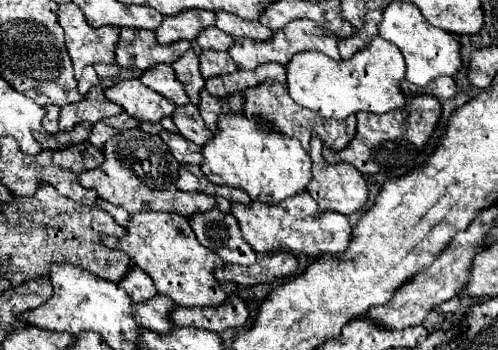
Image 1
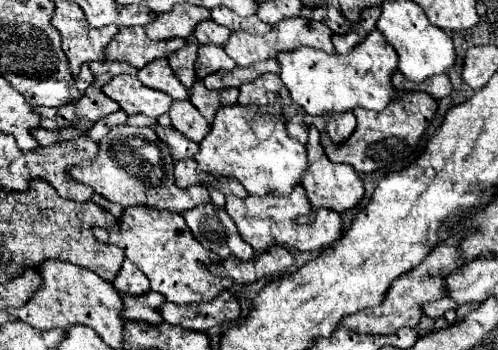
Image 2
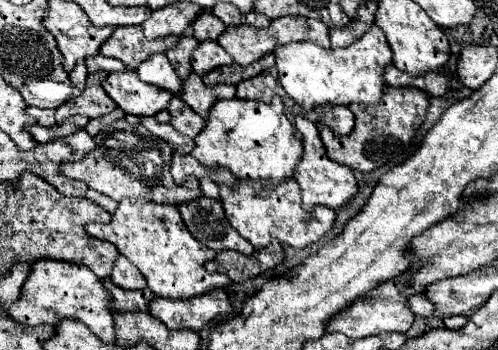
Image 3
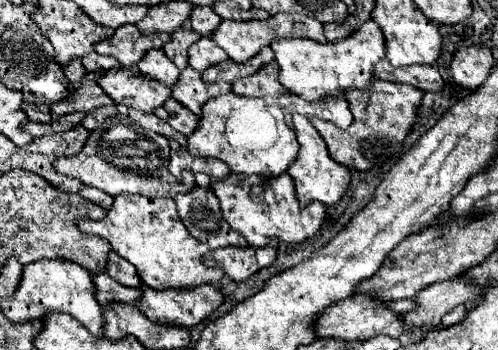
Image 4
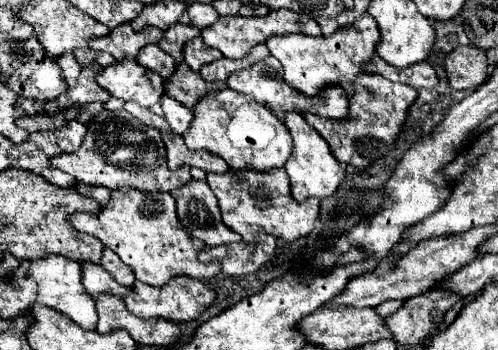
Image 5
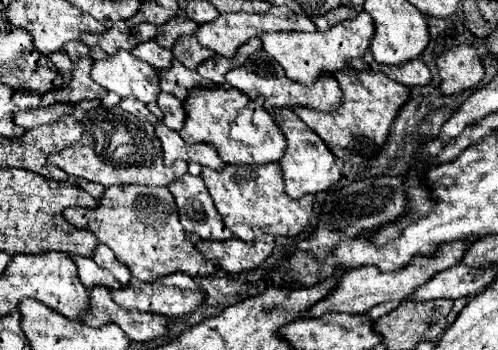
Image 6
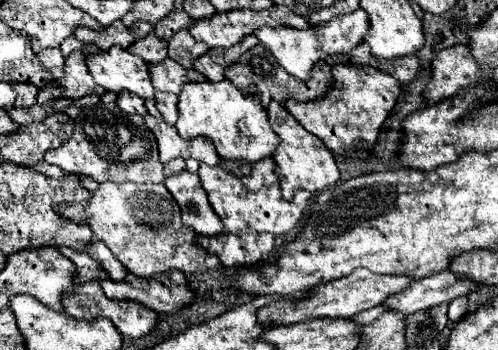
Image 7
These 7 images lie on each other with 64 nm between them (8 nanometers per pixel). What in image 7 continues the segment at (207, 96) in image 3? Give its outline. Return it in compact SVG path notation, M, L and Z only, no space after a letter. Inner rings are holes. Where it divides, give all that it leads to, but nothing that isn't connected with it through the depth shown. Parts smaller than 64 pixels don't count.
M172 58L160 64L150 64L150 72L152 72L152 86L156 90L180 94L182 88L190 82L188 72L180 68L180 64L176 64Z

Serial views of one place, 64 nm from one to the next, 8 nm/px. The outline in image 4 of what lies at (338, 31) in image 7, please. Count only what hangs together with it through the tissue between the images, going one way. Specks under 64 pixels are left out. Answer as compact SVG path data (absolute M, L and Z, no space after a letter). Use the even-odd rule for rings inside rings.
M372 20L364 22L356 34L336 44L316 44L312 40L276 40L272 50L280 66L280 84L290 94L296 94L306 102L316 102L326 96L340 96L350 88L370 90L374 80L374 66L386 58L384 34Z

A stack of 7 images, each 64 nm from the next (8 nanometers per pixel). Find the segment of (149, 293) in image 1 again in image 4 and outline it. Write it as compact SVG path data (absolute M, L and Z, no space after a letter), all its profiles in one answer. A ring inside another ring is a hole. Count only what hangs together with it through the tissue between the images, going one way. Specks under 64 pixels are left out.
M110 252L106 272L110 274L112 280L116 280L122 286L132 286L132 288L142 286L142 280L140 280L136 268L132 264L128 264L128 260L124 260L122 256L116 256L116 252Z

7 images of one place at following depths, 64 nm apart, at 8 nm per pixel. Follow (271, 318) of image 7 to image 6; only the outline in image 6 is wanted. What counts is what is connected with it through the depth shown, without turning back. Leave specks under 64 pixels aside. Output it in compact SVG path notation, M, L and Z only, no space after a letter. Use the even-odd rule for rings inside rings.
M468 236L464 240L440 244L432 254L418 254L408 264L404 264L400 270L392 270L392 272L382 272L380 268L374 268L374 266L356 268L348 276L344 276L344 280L340 280L340 288L336 288L336 292L332 292L332 296L328 296L328 300L320 300L320 304L316 304L316 308L312 308L312 312L306 312L304 316L322 316L324 312L360 314L360 312L368 312L370 308L374 308L374 306L378 306L386 300L404 302L406 298L412 296L412 292L416 288L420 288L428 280L432 280L432 276L436 276L438 272L442 272L446 268L452 268L452 266L460 264L464 260L464 254L466 254L468 246L474 244L474 240L478 240L478 238Z

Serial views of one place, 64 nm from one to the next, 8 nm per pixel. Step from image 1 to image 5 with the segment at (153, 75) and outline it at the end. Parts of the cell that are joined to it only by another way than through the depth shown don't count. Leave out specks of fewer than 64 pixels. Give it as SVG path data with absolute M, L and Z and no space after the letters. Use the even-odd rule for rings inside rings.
M154 44L148 46L148 48L142 48L136 62L140 66L144 66L146 70L160 74L164 80L168 80L176 72L176 62Z

